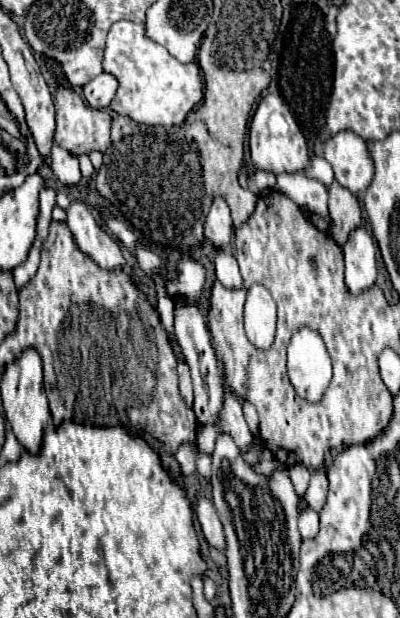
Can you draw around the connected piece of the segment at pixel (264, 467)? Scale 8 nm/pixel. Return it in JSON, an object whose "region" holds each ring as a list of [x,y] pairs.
{"region":[[[265,451],[265,453],[267,453],[267,455],[261,457],[259,465],[255,465],[255,471],[261,473],[261,475],[269,475],[271,471],[275,471],[275,457],[273,457],[269,451]]]}

